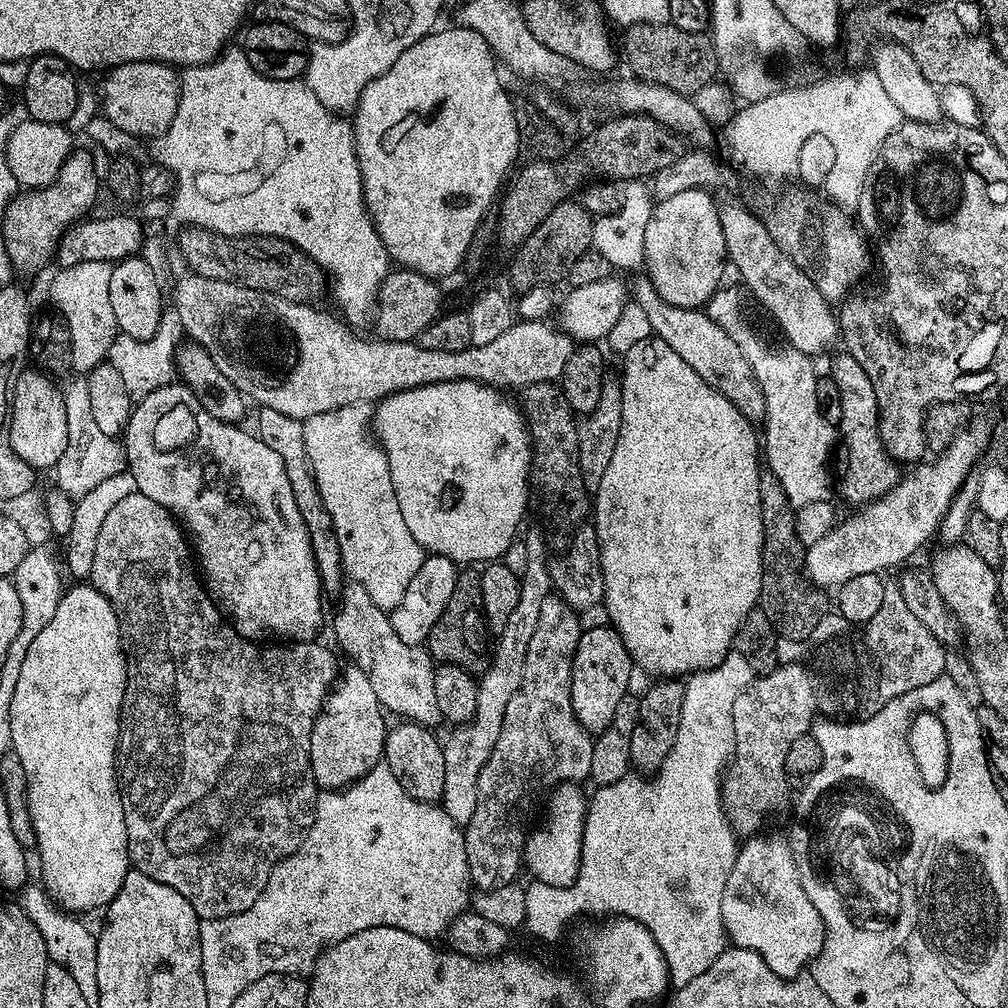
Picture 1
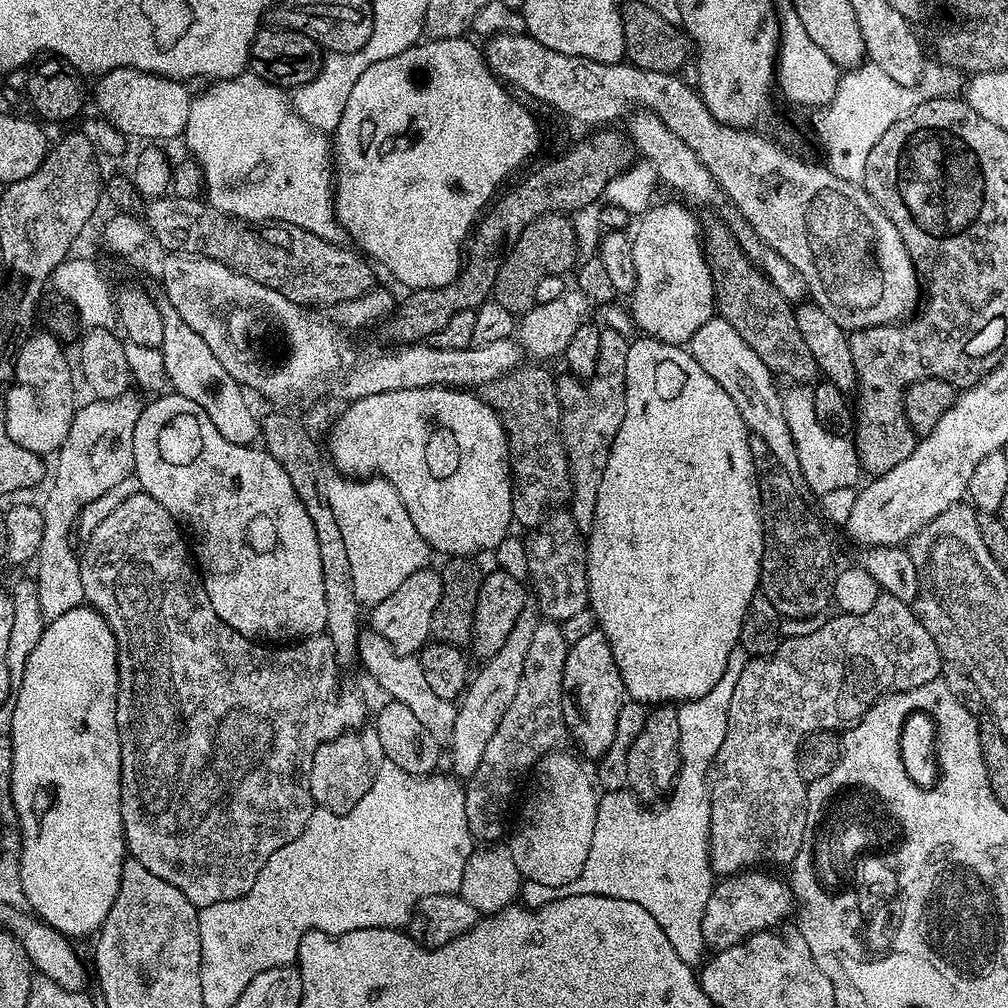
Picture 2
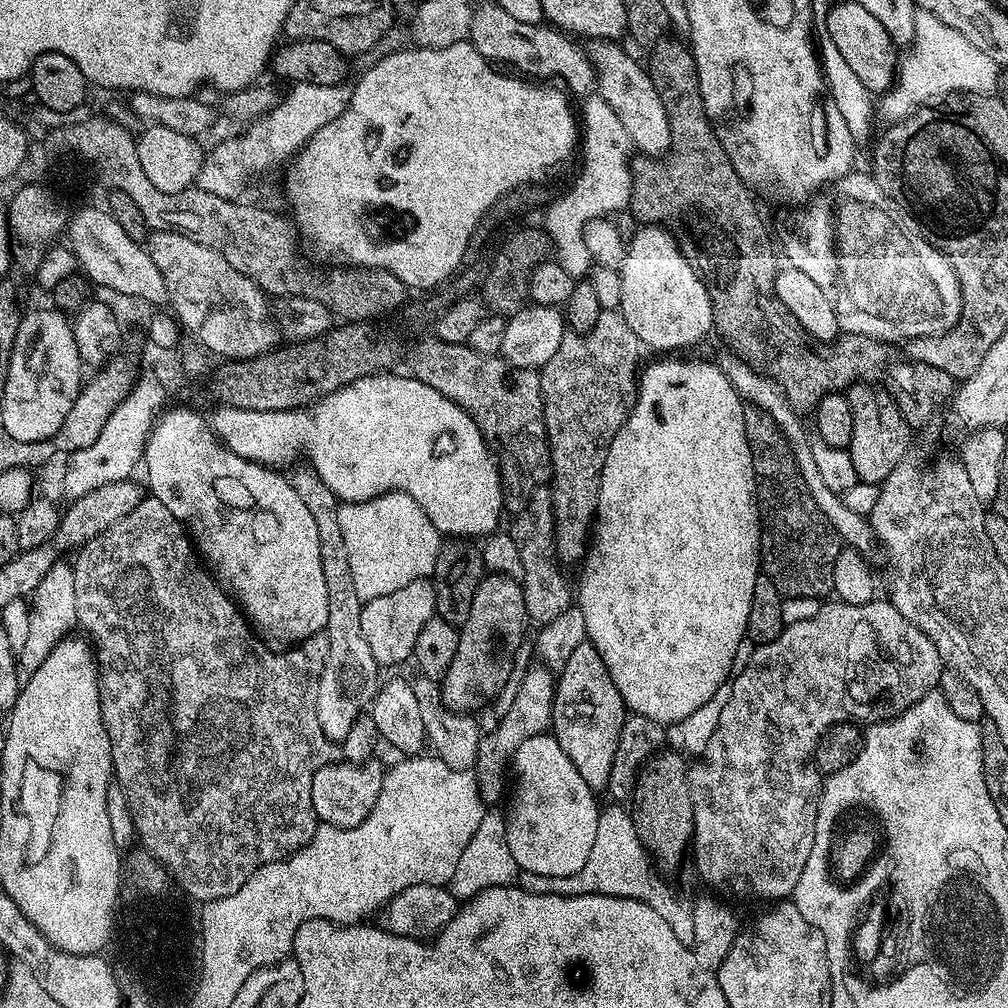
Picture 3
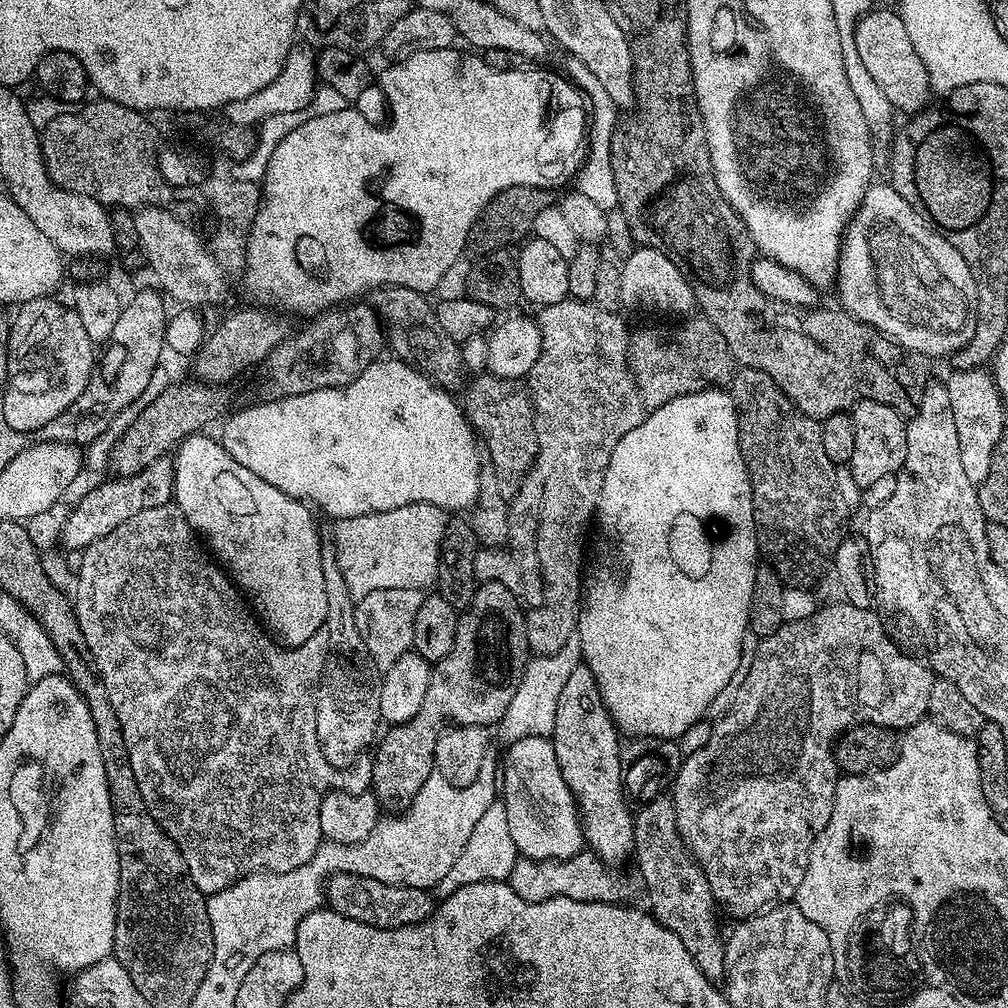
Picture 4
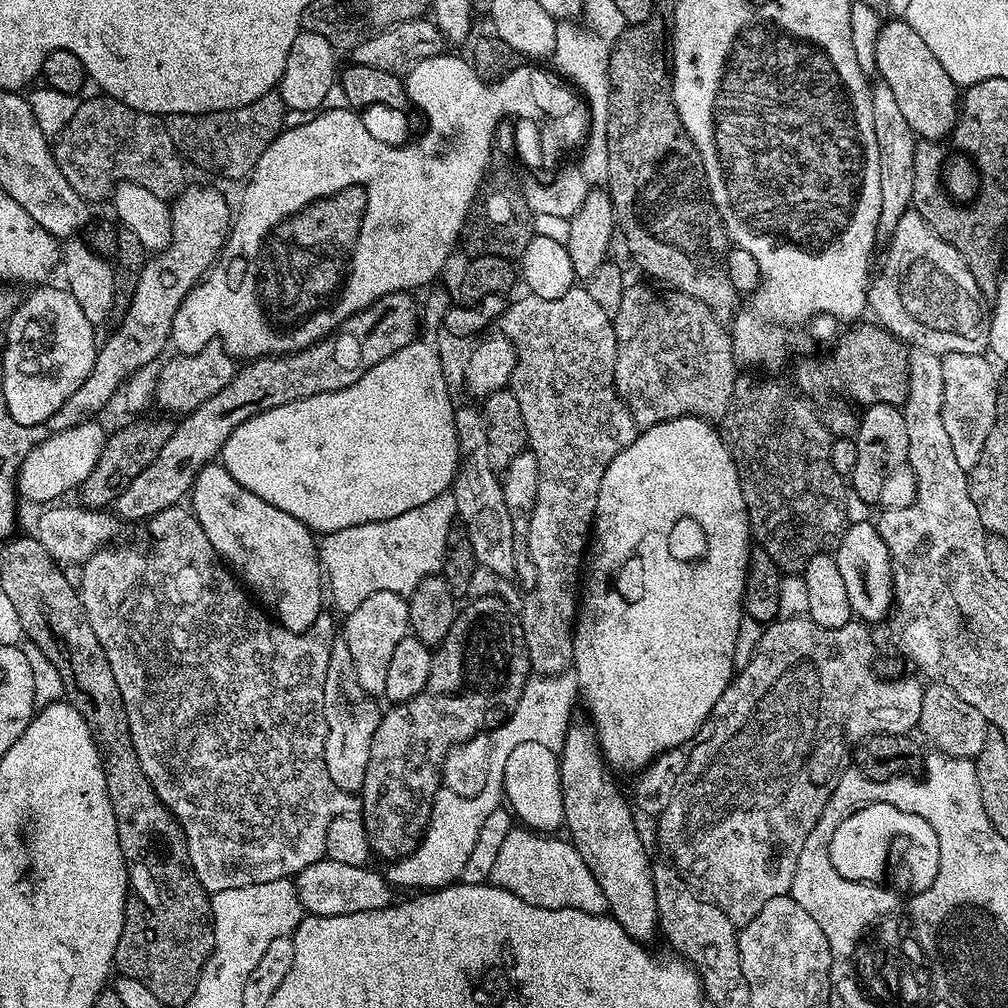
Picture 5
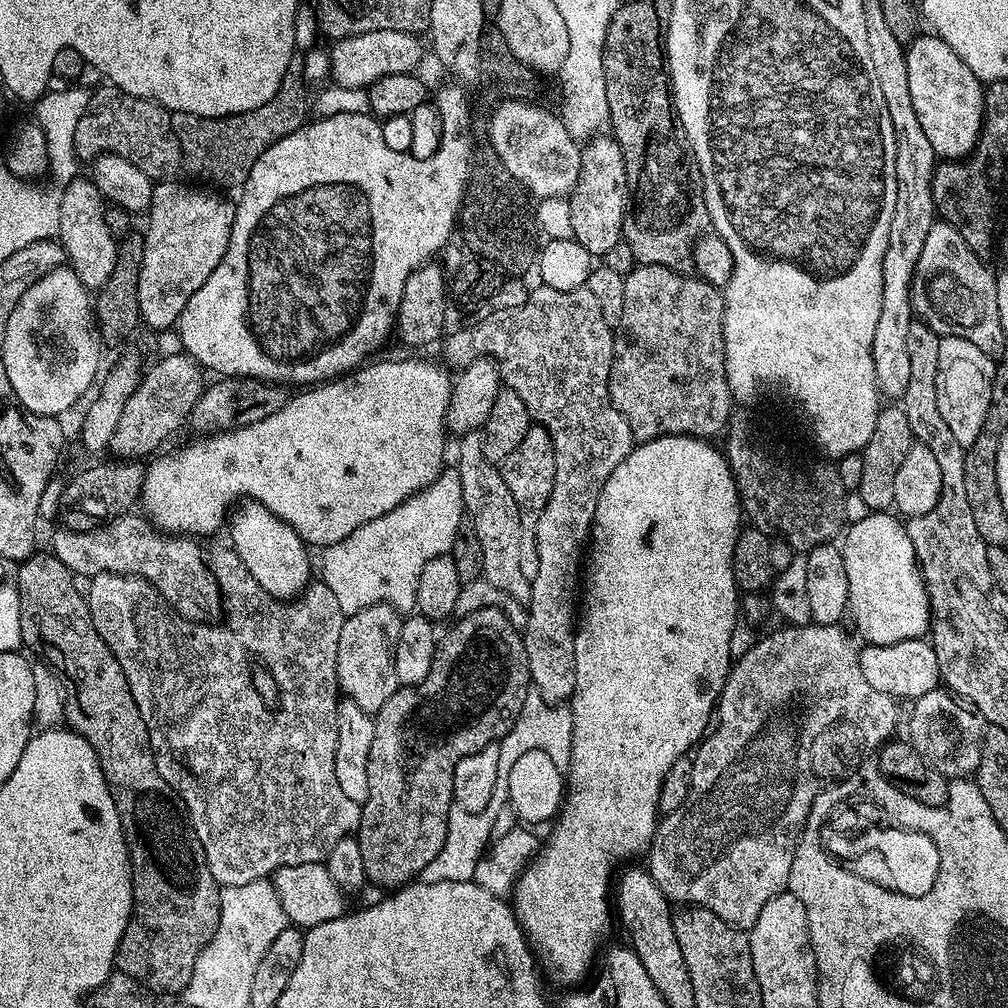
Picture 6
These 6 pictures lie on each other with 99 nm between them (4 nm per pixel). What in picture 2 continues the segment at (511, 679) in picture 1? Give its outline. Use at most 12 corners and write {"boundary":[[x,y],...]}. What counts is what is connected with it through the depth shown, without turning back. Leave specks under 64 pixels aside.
{"boundary":[[525,603],[459,701],[451,775],[478,770],[518,694],[538,623]]}

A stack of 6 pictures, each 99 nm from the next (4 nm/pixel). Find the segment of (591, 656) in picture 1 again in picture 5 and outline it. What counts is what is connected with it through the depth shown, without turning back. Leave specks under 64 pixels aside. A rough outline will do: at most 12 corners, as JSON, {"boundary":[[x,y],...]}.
{"boundary":[[591,723],[558,750],[567,839],[632,938],[660,926],[653,857]]}

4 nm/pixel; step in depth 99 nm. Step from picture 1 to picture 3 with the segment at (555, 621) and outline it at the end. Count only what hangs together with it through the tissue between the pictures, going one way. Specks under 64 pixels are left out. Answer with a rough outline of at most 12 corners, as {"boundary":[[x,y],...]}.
{"boundary":[[532,668],[476,755],[485,805],[505,795],[504,775],[526,738],[548,732],[556,680]]}

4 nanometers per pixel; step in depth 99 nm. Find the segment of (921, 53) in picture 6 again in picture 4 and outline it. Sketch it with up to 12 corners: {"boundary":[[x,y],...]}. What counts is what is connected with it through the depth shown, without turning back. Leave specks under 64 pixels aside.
{"boundary":[[877,7],[853,45],[893,109],[929,107],[928,71],[899,11]]}

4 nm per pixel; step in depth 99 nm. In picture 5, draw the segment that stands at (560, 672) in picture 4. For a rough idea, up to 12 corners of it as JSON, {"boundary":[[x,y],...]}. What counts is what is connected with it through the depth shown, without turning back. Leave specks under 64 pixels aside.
{"boundary":[[576,674],[529,675],[518,706],[494,729],[492,758],[538,742],[559,750]]}

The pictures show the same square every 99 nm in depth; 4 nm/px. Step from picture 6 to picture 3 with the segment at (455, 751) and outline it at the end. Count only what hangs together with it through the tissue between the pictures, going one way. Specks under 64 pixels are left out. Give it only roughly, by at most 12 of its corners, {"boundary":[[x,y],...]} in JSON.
{"boundary":[[488,574],[459,625],[442,700],[465,714],[512,676],[524,586]]}

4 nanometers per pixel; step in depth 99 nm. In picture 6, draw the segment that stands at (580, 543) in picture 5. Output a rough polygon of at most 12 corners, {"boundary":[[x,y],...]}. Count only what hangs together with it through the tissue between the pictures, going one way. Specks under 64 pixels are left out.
{"boundary":[[587,286],[447,333],[495,359],[550,434],[522,632],[531,685],[565,703],[580,556],[636,445],[609,396],[615,333]]}

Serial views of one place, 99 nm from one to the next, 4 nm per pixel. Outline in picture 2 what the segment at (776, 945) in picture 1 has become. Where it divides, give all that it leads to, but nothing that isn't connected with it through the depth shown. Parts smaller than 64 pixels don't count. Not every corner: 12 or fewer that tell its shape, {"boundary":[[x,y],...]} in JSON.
{"boundary":[[768,872],[715,883],[703,918],[711,951],[775,929],[794,908]]}

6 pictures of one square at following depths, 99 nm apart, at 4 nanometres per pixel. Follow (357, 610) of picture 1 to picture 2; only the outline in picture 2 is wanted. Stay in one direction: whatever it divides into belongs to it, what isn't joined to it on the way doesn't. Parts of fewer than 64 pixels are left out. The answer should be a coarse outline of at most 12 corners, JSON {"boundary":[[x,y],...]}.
{"boundary":[[371,630],[359,663],[435,740],[451,741],[457,705],[430,690],[415,655]]}

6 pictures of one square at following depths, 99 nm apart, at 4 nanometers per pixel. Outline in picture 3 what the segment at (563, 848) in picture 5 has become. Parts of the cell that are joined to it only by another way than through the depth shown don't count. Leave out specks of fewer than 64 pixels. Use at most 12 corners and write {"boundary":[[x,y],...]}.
{"boundary":[[605,807],[586,866],[534,894],[646,902],[683,944],[693,905],[654,867],[629,809]]}

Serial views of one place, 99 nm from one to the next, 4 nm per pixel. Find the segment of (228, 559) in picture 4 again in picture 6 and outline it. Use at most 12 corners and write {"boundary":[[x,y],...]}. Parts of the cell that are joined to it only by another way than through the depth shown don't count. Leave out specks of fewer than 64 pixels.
{"boundary":[[257,500],[231,513],[230,547],[277,600],[314,572],[290,525]]}

